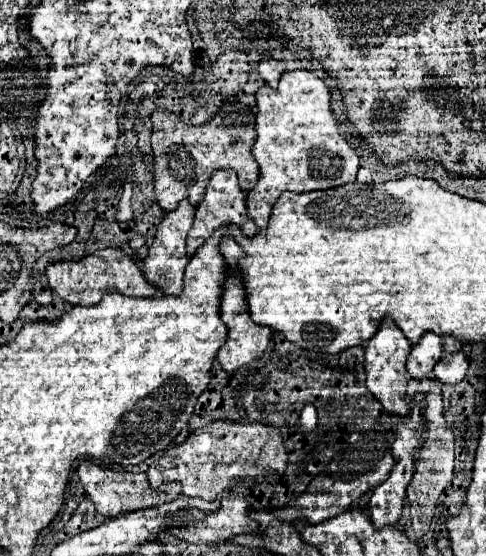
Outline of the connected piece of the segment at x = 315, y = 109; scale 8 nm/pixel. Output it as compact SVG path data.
M286 71L278 89L262 85L256 91L256 141L252 155L258 161L260 177L254 189L246 193L250 219L264 229L270 211L282 191L306 193L316 189L332 189L356 181L358 155L338 131L338 123L330 109L330 89L310 71Z

